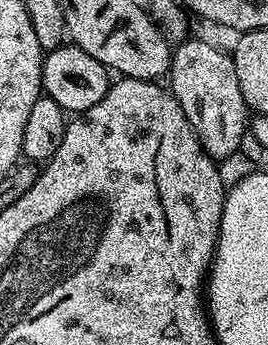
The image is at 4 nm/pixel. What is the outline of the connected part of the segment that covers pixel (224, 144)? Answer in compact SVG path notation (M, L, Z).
M186 39L182 45L173 50L170 54L170 71L168 74L169 92L174 94L174 98L180 103L196 139L204 147L204 151L215 162L224 160L228 155L239 152L243 148L242 140L248 137L248 110L244 95L240 95L240 79L236 79L236 67L234 58L229 52L217 49L214 45L209 45L206 41L190 41Z

